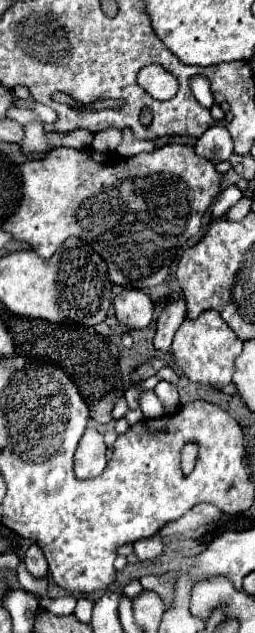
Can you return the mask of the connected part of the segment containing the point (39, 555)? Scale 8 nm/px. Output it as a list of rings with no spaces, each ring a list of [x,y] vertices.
[[[30,545],[30,547],[26,549],[24,561],[26,561],[28,571],[30,571],[36,579],[48,577],[48,563],[38,545]]]

